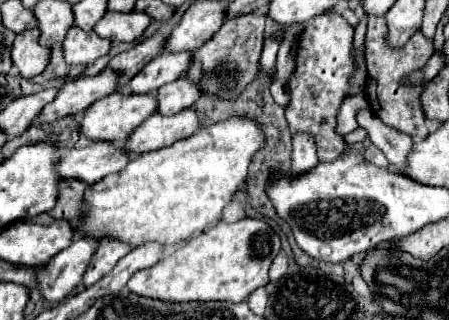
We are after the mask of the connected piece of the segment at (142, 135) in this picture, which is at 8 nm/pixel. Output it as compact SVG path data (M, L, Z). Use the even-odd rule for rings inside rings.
M183 109L175 115L161 115L153 113L139 129L129 135L125 143L125 155L139 157L143 153L173 145L185 137L191 137L197 131L197 113L193 109Z

